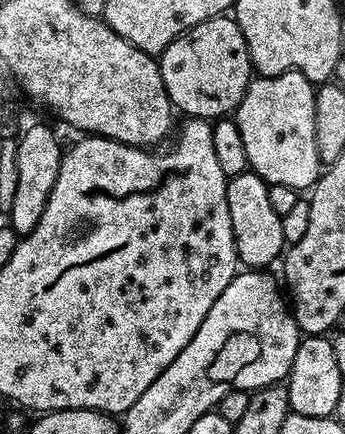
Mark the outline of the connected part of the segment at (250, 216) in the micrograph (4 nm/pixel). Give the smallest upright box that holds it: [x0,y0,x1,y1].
[226,169,286,269]

